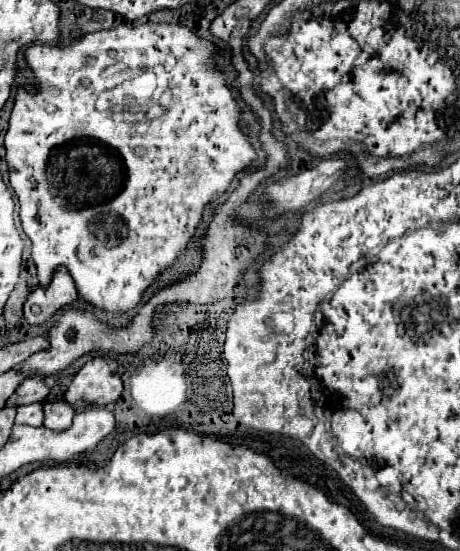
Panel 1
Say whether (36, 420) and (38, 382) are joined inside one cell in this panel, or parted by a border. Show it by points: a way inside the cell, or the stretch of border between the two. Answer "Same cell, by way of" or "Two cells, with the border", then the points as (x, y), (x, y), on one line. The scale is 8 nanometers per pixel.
Two cells, with the border (17, 406), (31, 405), (32, 403), (43, 402)

